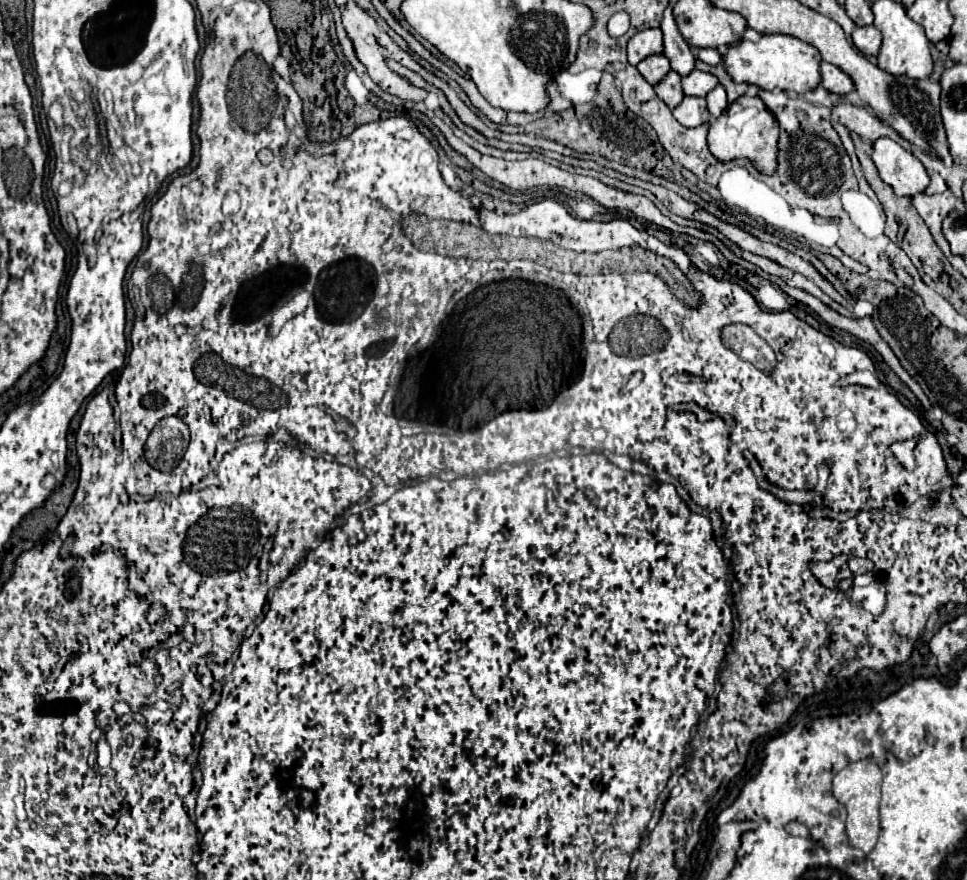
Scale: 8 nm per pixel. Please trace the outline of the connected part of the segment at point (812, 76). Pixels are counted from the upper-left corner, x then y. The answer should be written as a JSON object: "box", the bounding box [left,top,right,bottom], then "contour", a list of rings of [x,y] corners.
{"box":[722,33,820,93],"contour":[[[766,33],[760,41],[740,41],[738,45],[728,45],[726,53],[722,53],[722,63],[726,73],[734,83],[752,83],[764,91],[782,89],[782,91],[796,91],[806,93],[818,85],[818,63],[820,63],[818,49],[782,33]]]}

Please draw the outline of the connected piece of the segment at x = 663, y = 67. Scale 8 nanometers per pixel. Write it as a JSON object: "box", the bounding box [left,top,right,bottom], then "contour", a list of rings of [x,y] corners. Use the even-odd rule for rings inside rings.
{"box":[638,55,670,85],"contour":[[[652,55],[650,59],[644,59],[638,65],[638,71],[642,73],[642,77],[650,83],[650,85],[658,85],[666,73],[670,71],[670,63],[666,63],[664,55]]]}

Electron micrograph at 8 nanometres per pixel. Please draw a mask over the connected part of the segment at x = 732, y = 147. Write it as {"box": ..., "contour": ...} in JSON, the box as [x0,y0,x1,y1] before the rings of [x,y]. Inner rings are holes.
{"box":[708,95,780,175],"contour":[[[744,95],[730,103],[722,117],[712,121],[708,129],[708,149],[722,163],[746,159],[754,165],[756,171],[772,175],[776,173],[778,167],[778,135],[780,135],[778,121],[774,119],[774,115],[770,115],[770,111],[766,111],[762,99]]]}

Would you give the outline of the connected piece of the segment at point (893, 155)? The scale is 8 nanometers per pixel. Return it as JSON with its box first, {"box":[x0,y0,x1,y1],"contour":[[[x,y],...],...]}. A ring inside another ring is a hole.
{"box":[872,137,930,197],"contour":[[[888,137],[874,141],[872,159],[882,181],[888,183],[898,197],[914,197],[916,193],[922,193],[930,183],[924,165]]]}

